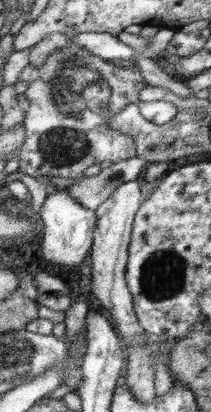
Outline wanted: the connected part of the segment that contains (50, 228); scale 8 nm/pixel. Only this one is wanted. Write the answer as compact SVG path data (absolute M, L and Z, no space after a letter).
M65 190L48 193L38 213L39 219L43 221L41 251L45 261L72 269L83 263L93 245L96 213L92 209L83 207L83 204L73 199L73 196Z

